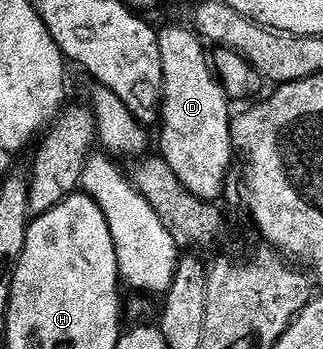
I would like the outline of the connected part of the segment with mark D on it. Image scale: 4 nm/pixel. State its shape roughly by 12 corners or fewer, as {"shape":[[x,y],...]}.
{"shape":[[161,27],[159,155],[217,201],[231,101],[200,36]]}

